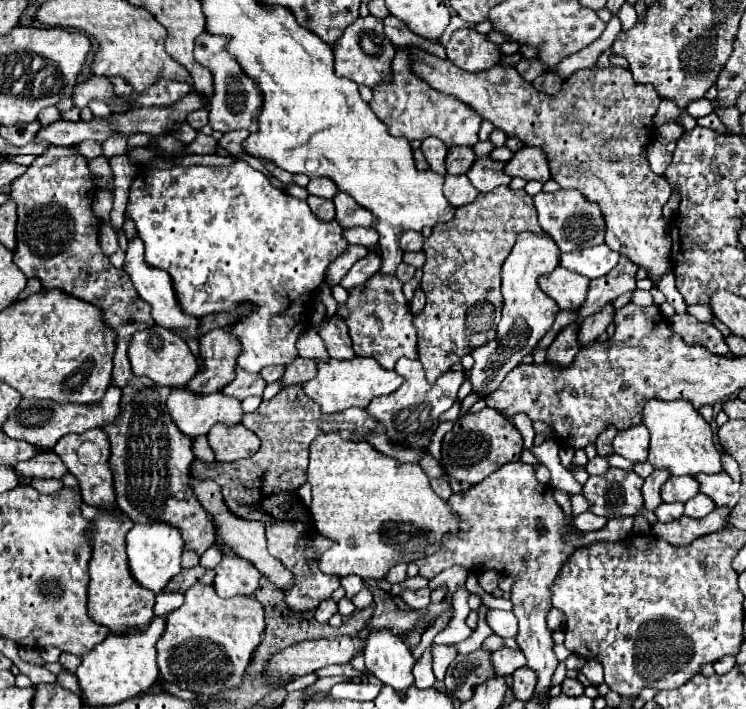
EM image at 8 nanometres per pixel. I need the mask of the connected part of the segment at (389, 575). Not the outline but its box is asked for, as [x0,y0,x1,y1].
[386,562,408,584]

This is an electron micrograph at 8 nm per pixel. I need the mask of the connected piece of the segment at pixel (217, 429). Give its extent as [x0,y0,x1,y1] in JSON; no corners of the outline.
[208,426,260,462]

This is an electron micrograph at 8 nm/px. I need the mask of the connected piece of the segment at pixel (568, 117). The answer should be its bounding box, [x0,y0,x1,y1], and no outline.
[408,46,672,284]

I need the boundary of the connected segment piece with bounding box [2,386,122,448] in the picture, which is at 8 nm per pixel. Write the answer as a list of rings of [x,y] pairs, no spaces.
[[[110,386],[104,394],[104,400],[100,400],[94,406],[78,406],[78,404],[62,406],[52,400],[22,400],[18,410],[14,410],[14,414],[10,414],[10,418],[6,418],[6,422],[2,424],[2,430],[14,440],[24,440],[30,444],[52,448],[66,434],[72,434],[72,432],[82,434],[90,428],[100,428],[100,426],[112,422],[120,412],[120,396],[122,396],[122,392],[116,386]]]

